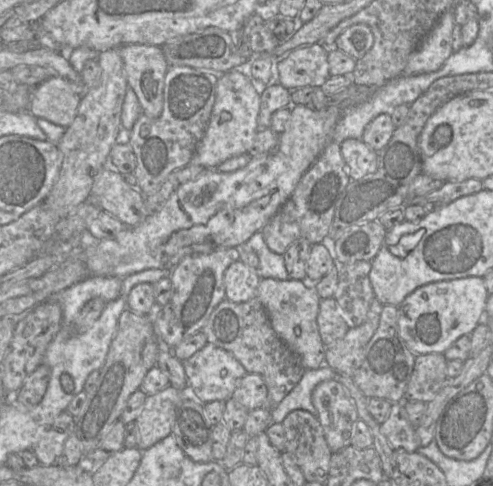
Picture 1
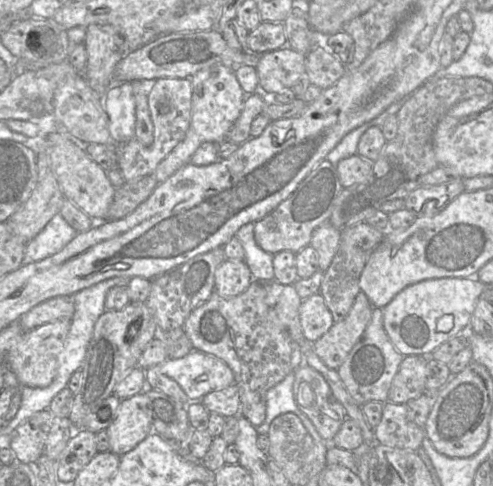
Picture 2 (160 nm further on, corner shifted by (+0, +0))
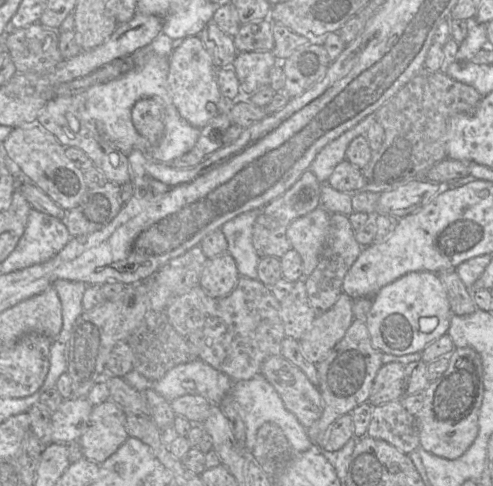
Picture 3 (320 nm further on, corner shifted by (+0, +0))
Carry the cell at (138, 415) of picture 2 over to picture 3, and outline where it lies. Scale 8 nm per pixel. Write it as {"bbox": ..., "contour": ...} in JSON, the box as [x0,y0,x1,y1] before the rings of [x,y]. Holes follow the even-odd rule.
{"bbox":[78,400,126,464],"contour":[[[107,400],[92,409],[87,430],[78,439],[83,458],[97,464],[110,457],[126,441],[126,412]]]}

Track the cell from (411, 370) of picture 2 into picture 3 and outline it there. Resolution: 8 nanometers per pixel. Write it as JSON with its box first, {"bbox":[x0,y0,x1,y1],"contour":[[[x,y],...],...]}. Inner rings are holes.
{"bbox":[367,362,404,406],"contour":[[[398,362],[383,364],[375,376],[367,402],[372,406],[379,406],[401,399],[404,367]]]}

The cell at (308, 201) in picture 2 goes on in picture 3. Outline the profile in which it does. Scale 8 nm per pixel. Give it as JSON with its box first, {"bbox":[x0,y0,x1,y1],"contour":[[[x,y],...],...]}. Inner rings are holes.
{"bbox":[253,170,322,258],"contour":[[[307,170],[284,194],[264,206],[253,228],[253,245],[260,257],[281,258],[292,249],[286,233],[287,228],[295,219],[321,206],[321,187],[322,183],[316,175],[311,170]]]}

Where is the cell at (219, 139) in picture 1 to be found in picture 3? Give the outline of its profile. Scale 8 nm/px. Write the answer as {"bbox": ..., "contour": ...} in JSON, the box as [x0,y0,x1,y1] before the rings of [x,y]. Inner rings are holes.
{"bbox":[168,36,222,129],"contour":[[[190,36],[176,41],[169,56],[168,86],[172,100],[179,114],[192,126],[201,129],[218,115],[218,103],[222,97],[216,80],[217,68],[214,66],[212,57],[205,49],[202,40],[198,36]]]}

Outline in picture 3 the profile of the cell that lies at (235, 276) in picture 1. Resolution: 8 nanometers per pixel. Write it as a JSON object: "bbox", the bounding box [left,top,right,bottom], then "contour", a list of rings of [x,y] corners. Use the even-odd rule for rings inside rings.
{"bbox":[199,253,240,297],"contour":[[[224,253],[207,259],[199,285],[210,296],[223,297],[234,290],[240,277],[235,259]]]}

